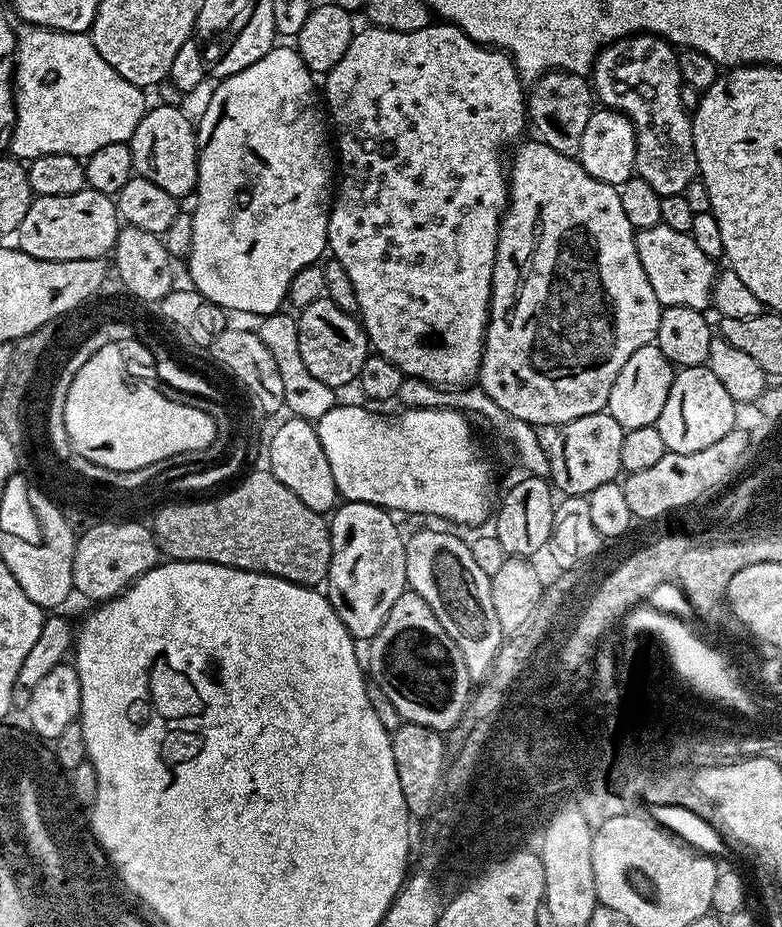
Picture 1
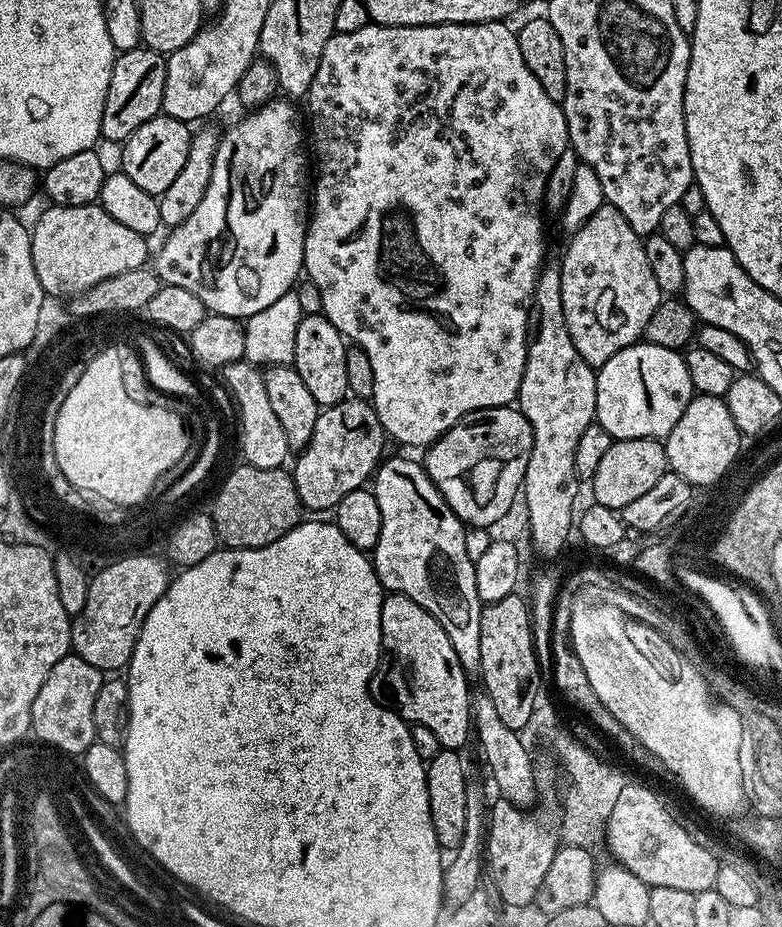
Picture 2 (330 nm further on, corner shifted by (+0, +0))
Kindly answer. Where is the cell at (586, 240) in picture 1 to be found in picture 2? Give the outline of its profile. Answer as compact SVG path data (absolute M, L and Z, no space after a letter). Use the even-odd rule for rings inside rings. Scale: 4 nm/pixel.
M600 208L571 236L564 260L559 261L562 310L578 354L588 364L599 366L643 337L662 293L646 262L642 237L630 230L630 222L618 210Z

